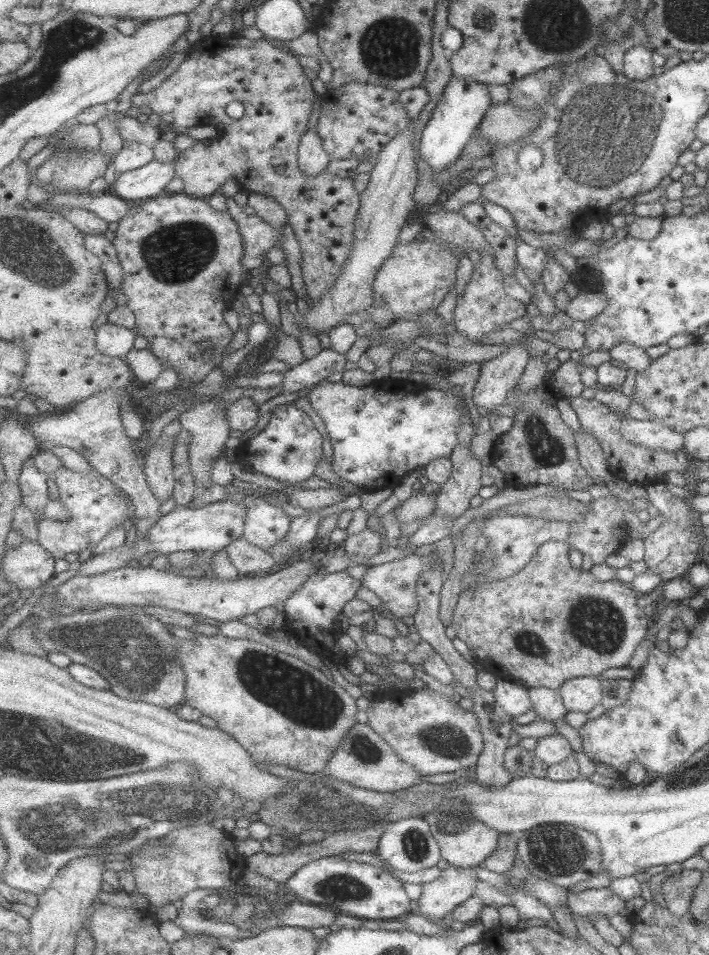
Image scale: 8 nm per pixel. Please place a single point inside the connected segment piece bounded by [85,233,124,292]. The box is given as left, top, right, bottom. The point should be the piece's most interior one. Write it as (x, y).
(97, 243)

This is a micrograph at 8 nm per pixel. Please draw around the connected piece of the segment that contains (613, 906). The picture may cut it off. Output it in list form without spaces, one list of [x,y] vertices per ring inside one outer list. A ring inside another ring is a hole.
[[[609,887],[589,888],[577,893],[568,893],[565,902],[568,911],[581,916],[611,916],[626,913],[625,900],[615,896]]]

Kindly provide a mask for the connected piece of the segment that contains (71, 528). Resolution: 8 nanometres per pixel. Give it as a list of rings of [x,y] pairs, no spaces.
[[[63,467],[59,472],[54,472],[53,480],[59,490],[59,500],[72,512],[64,534],[39,534],[41,546],[57,559],[64,559],[69,553],[83,553],[87,548],[97,547],[107,534],[123,527],[125,520],[131,520],[127,500],[119,495],[116,484],[96,469],[86,473]]]

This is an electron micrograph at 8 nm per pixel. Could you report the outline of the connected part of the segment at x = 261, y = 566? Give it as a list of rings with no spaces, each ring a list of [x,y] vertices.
[[[242,537],[239,540],[233,540],[233,544],[227,549],[231,562],[239,570],[241,576],[260,575],[277,564],[277,560],[273,558],[273,554],[269,554],[268,550],[251,544],[249,540]]]

